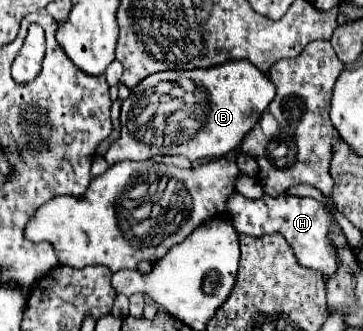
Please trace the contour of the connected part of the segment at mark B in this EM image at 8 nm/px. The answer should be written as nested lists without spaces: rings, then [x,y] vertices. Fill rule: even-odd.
[[[228,61],[228,63],[222,63],[222,65],[214,65],[214,67],[208,67],[208,69],[190,69],[190,71],[162,71],[160,75],[152,75],[152,77],[156,77],[154,79],[154,89],[160,89],[160,115],[156,113],[156,107],[154,107],[154,115],[152,115],[152,111],[150,111],[150,101],[148,101],[148,109],[144,111],[144,101],[140,101],[140,95],[134,95],[134,93],[138,93],[138,91],[132,91],[132,95],[122,103],[122,115],[120,115],[120,121],[122,121],[122,133],[120,133],[120,139],[118,141],[114,141],[112,145],[110,145],[110,149],[108,149],[108,153],[104,155],[106,157],[106,161],[110,163],[110,165],[114,165],[114,163],[120,163],[120,161],[126,161],[126,159],[132,159],[132,161],[144,161],[144,159],[152,159],[154,155],[184,155],[184,157],[188,157],[190,161],[198,161],[198,159],[208,159],[208,157],[222,157],[222,155],[226,155],[228,151],[232,151],[232,149],[236,149],[238,145],[240,145],[240,141],[242,141],[242,137],[258,123],[258,117],[264,113],[264,109],[270,105],[270,101],[274,99],[274,95],[276,95],[276,87],[272,85],[272,81],[268,79],[268,75],[264,75],[258,67],[254,67],[250,61]],[[154,117],[158,117],[156,121],[160,121],[160,131],[154,131]]]

